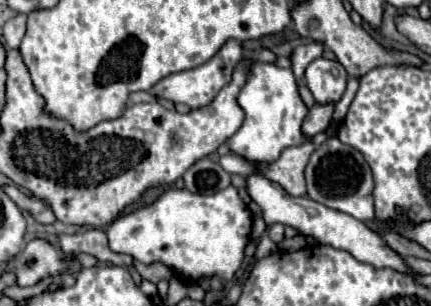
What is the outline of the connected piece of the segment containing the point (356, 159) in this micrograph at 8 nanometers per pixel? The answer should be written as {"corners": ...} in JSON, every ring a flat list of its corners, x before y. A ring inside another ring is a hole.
{"corners":[[333,138,323,142,309,158,309,164,305,168,307,178,307,196,319,204,325,204,327,208,345,212,353,218,359,218,363,222,373,220,373,172,361,152,355,148,343,144,341,140]]}

